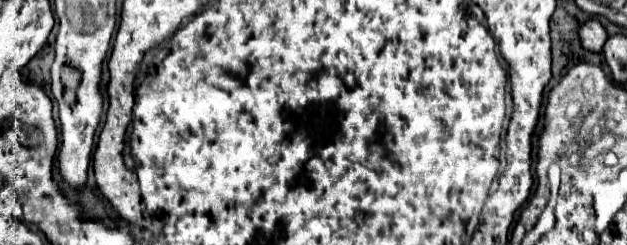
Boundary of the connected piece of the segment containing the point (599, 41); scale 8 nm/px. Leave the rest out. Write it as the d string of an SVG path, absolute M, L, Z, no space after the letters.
M590 19L580 27L580 43L586 51L602 53L602 45L606 43L606 39L608 39L606 29L598 21Z

